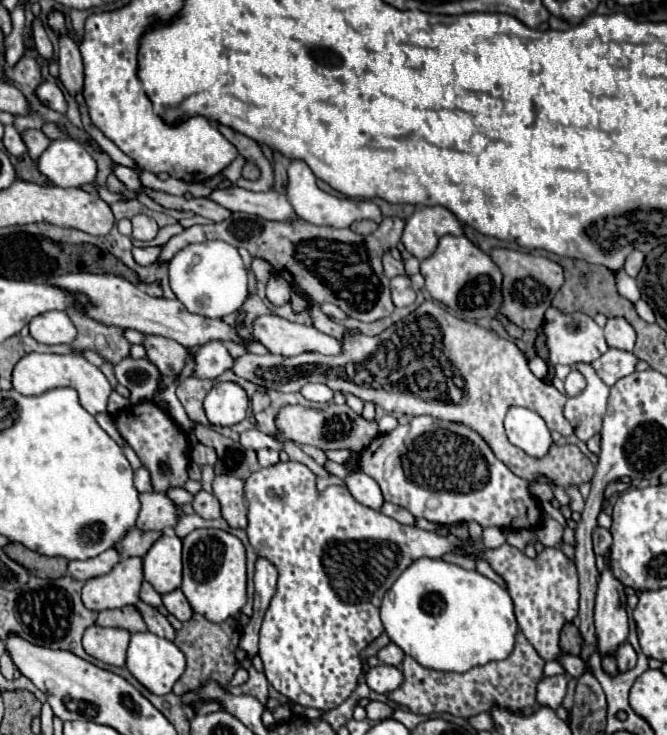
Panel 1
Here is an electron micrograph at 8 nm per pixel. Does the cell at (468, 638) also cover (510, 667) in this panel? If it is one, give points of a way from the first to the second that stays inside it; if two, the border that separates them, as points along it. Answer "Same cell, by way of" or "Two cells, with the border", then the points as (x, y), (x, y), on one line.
Two cells, with the border (406, 655), (411, 656), (421, 666), (431, 670), (463, 673), (489, 662), (508, 658), (513, 653), (517, 634), (520, 633)

